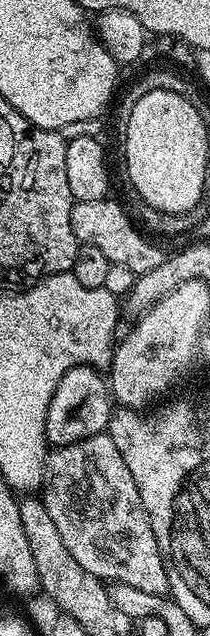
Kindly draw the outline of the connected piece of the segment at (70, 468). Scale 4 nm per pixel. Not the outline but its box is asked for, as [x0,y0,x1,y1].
[42,434,169,595]

